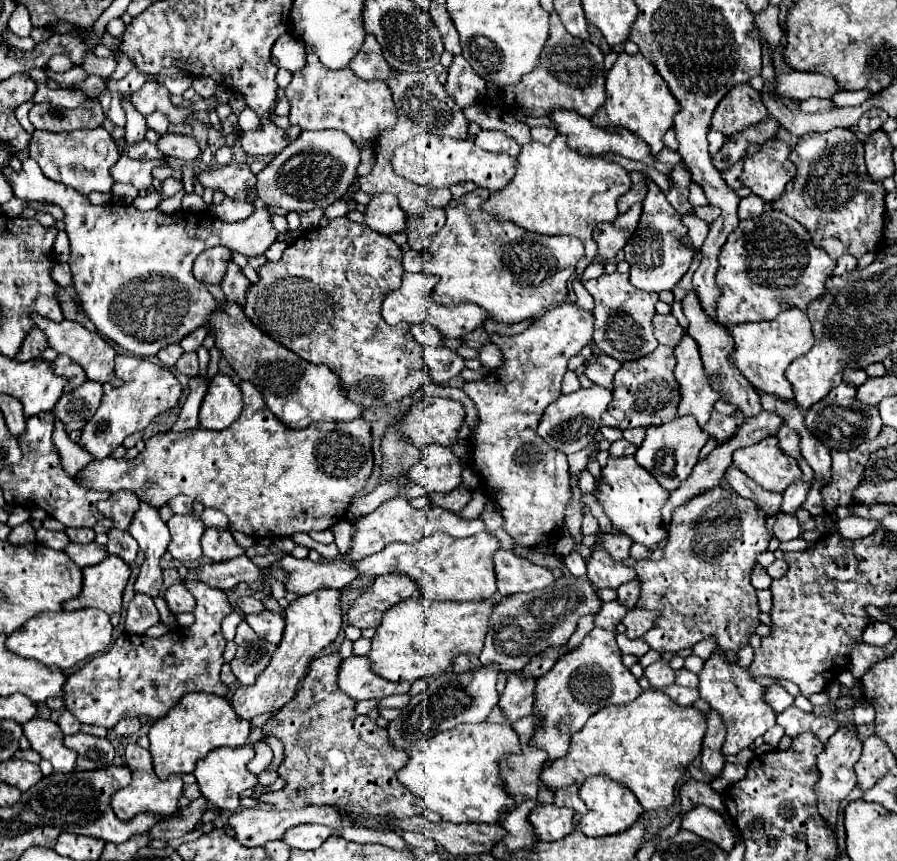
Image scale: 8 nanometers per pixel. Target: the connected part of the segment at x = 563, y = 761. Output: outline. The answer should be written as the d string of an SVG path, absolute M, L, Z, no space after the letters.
M646 690L646 692L642 692L642 694L640 694L632 704L624 704L624 706L604 706L604 708L600 708L596 714L592 714L592 718L586 722L586 726L584 726L580 732L576 732L576 734L572 736L572 742L570 742L570 750L568 750L568 754L562 756L562 758L558 758L556 762L552 762L550 766L546 766L546 768L540 772L540 782L542 782L544 788L558 790L558 788L566 788L566 786L572 786L572 784L582 786L584 780L590 778L590 776L608 776L610 780L620 780L628 790L632 790L634 796L638 798L638 802L642 804L644 810L666 808L666 806L670 806L670 804L674 802L674 788L676 788L676 782L684 776L684 766L700 754L700 742L702 742L702 738L704 738L704 730L706 730L706 716L704 716L704 714L696 712L692 706L690 706L690 708L676 706L676 704L674 704L674 702L672 702L664 692L658 692L658 690Z

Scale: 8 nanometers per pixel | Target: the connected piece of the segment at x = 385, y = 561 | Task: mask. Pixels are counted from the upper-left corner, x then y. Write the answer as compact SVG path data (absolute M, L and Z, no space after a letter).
M436 532L424 536L412 544L388 544L384 550L366 556L354 564L358 574L404 574L414 580L420 588L420 594L428 600L438 602L472 602L472 600L490 600L494 598L496 590L496 572L492 554L500 548L496 536L488 532L480 532L468 538L454 538L444 532Z

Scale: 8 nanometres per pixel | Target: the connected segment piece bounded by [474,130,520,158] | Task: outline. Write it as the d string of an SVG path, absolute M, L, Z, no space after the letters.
M480 130L478 134L476 134L476 140L474 140L480 148L484 148L484 150L490 150L490 152L506 152L506 154L510 154L510 156L518 156L518 152L520 152L520 146L512 140L512 138L508 138L506 134L502 134L502 132L492 132L492 130Z

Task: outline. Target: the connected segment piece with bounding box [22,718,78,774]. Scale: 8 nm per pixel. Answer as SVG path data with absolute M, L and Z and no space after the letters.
M32 718L22 728L24 728L24 734L26 734L30 746L42 758L46 758L54 766L56 772L64 772L64 774L76 772L78 754L64 746L64 742L62 742L64 734L62 734L62 730L58 728L56 722Z

